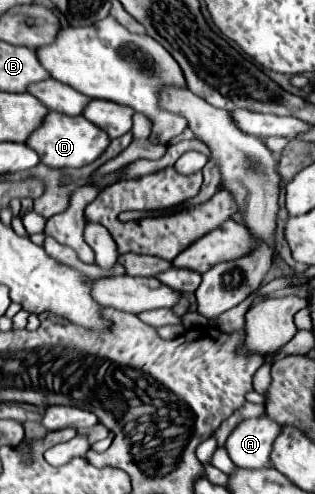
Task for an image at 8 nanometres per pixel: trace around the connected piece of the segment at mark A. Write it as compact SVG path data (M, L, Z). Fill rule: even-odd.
M259 416L241 422L225 442L229 458L241 468L269 468L273 440L279 434L279 426L269 416Z

